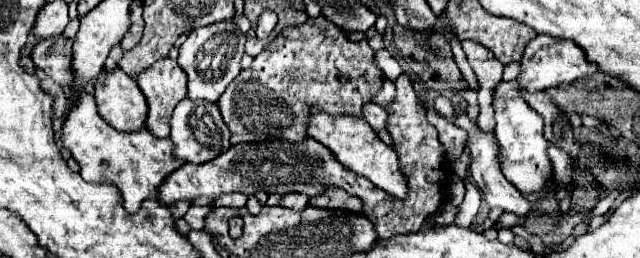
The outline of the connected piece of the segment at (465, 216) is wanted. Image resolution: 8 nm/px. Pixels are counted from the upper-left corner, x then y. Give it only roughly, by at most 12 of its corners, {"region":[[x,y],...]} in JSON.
{"region":[[466,183],[466,197],[458,207],[454,225],[470,227],[478,207],[480,191]]}

